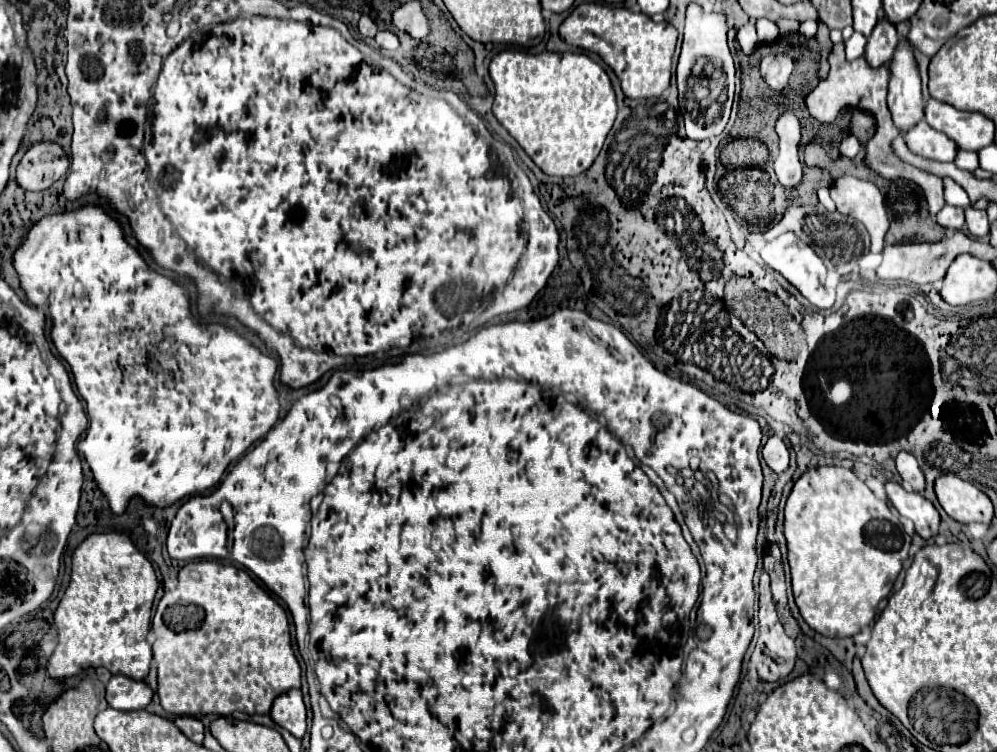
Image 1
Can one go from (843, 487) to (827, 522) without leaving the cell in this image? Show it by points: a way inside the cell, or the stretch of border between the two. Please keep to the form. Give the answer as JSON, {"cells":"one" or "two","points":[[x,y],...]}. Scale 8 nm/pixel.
{"cells":"one","points":[[833,512]]}

